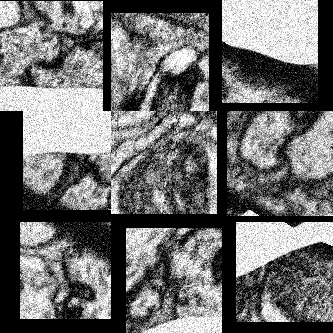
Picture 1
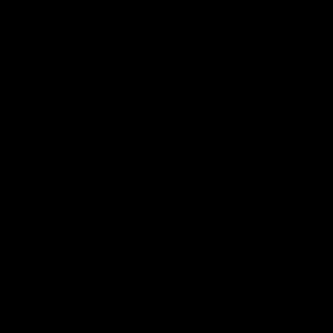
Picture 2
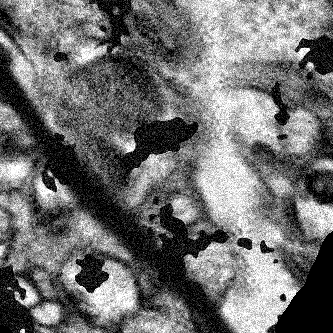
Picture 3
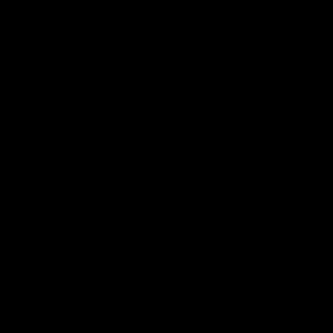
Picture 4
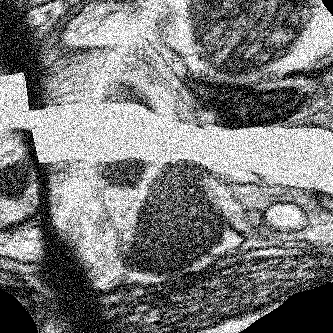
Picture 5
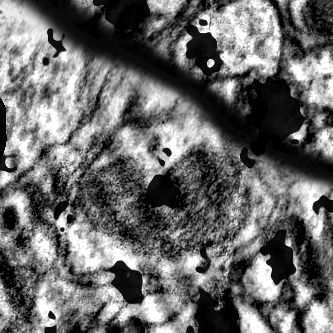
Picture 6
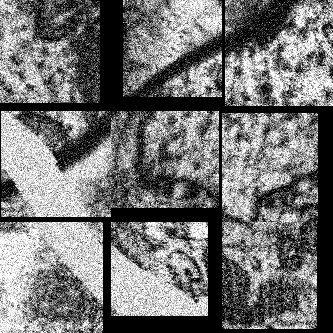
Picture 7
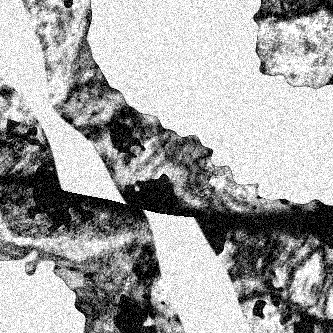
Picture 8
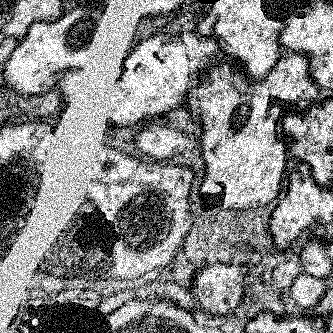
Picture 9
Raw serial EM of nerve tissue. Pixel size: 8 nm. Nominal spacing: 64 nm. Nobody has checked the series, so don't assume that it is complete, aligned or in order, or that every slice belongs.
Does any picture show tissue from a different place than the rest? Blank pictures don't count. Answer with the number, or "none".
7

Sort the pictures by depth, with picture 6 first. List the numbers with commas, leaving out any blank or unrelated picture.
6, 8, 3, 1, 9, 5

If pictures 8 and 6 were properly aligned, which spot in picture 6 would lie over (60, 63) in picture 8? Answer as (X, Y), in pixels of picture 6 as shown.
(73, 67)

